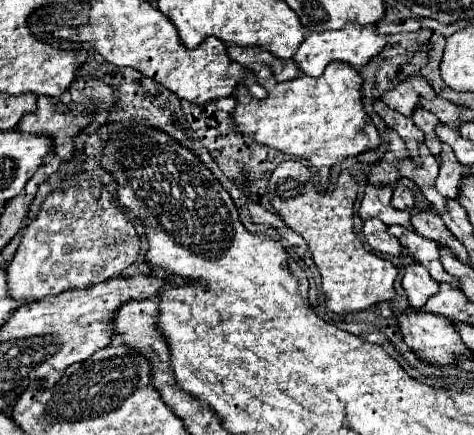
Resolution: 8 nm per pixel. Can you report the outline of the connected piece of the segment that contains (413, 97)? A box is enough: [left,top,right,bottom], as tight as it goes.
[381,75,435,117]

